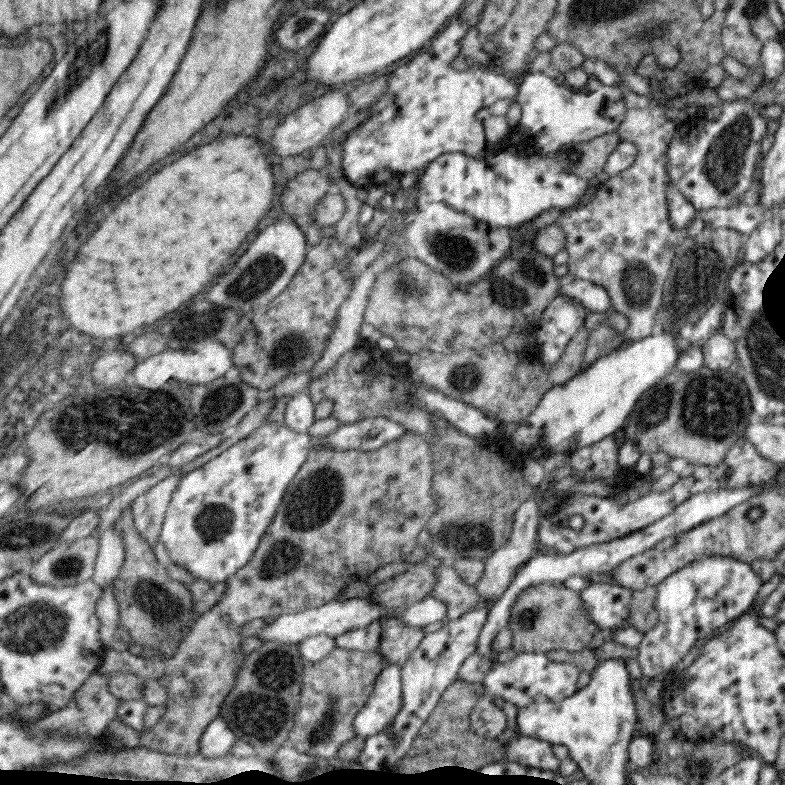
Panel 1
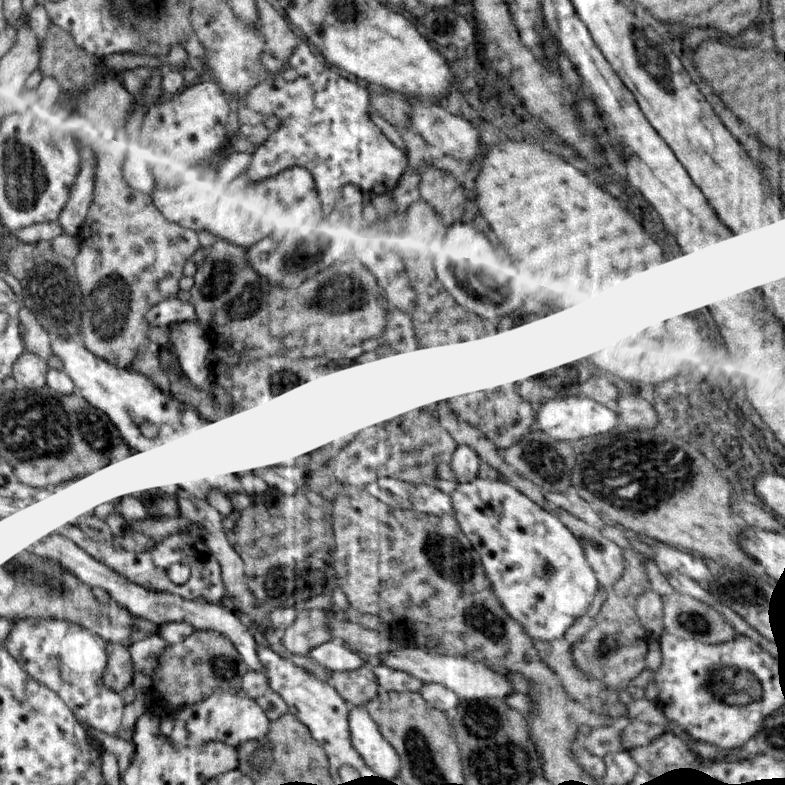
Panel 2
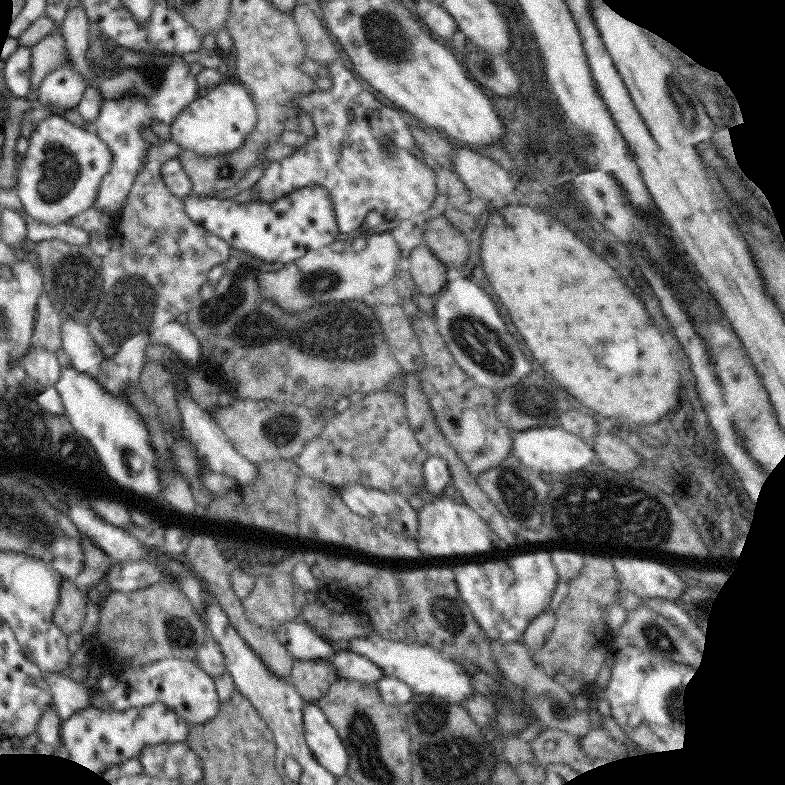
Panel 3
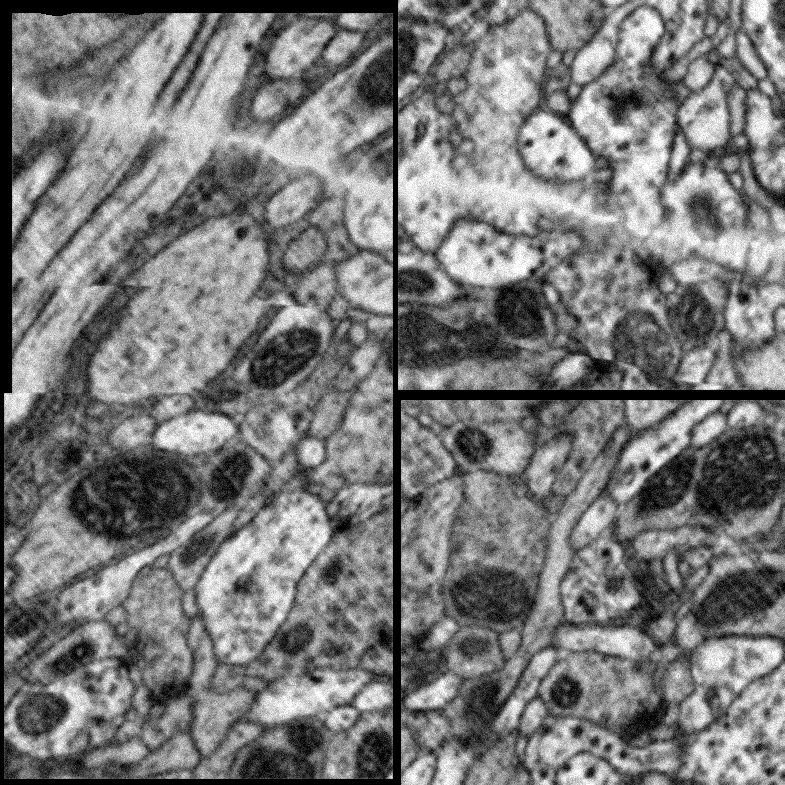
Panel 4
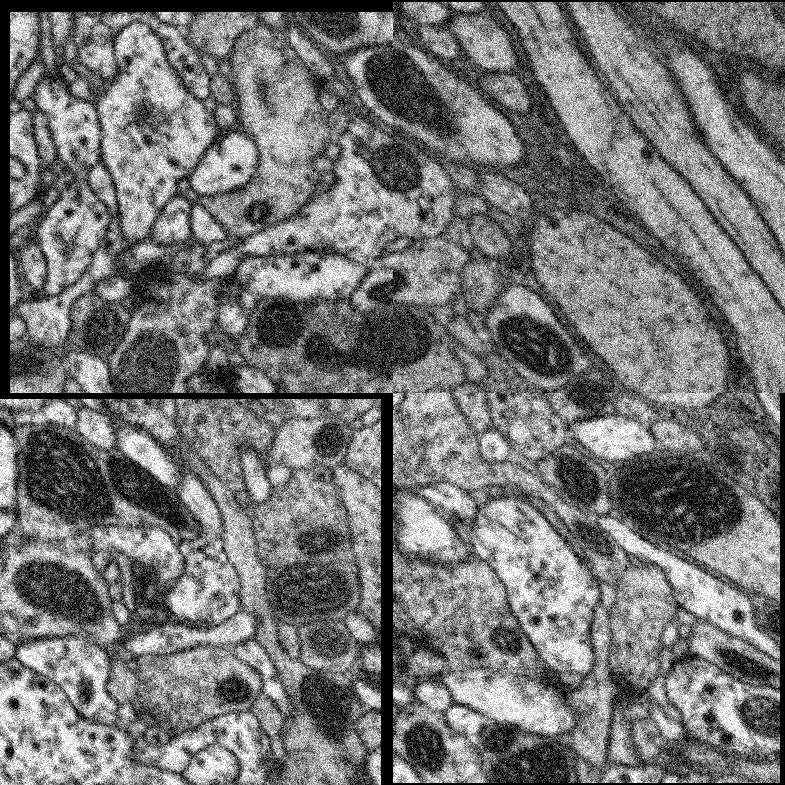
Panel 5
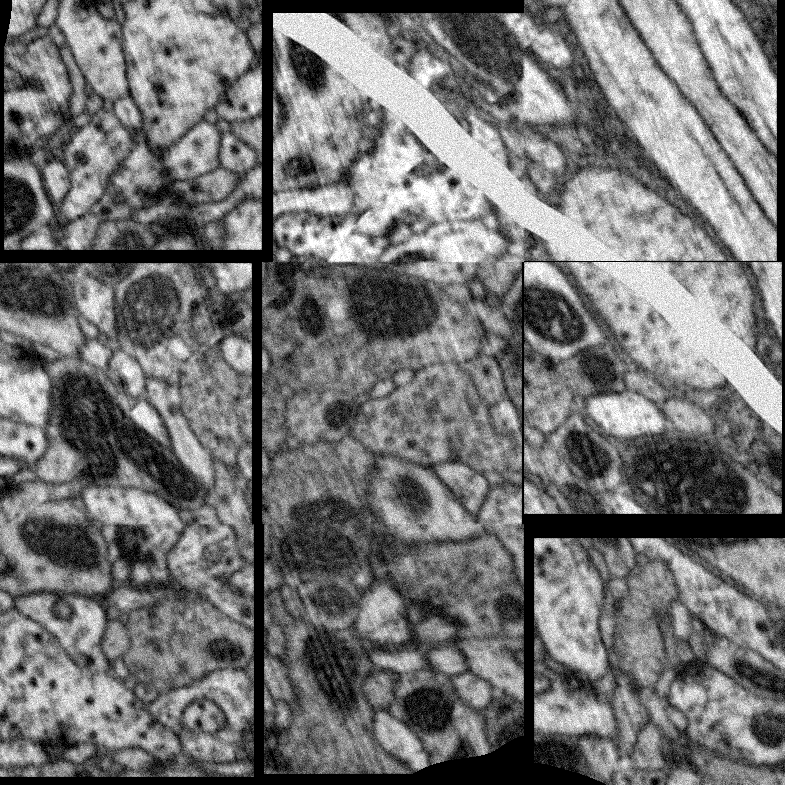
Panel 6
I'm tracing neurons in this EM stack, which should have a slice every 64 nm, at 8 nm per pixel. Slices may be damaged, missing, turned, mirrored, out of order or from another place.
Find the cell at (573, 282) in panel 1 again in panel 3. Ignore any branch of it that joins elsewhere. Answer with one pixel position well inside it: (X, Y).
(173, 333)

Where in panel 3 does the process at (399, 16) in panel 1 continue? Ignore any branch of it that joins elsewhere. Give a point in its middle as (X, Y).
(387, 47)

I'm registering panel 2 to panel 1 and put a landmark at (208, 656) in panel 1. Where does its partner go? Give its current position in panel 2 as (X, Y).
(546, 708)

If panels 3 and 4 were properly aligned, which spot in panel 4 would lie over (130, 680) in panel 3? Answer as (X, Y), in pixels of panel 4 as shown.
(612, 738)

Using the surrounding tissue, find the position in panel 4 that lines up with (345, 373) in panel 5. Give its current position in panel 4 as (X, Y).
(472, 361)

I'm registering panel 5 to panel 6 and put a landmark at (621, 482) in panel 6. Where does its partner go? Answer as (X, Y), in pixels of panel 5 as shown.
(618, 507)

